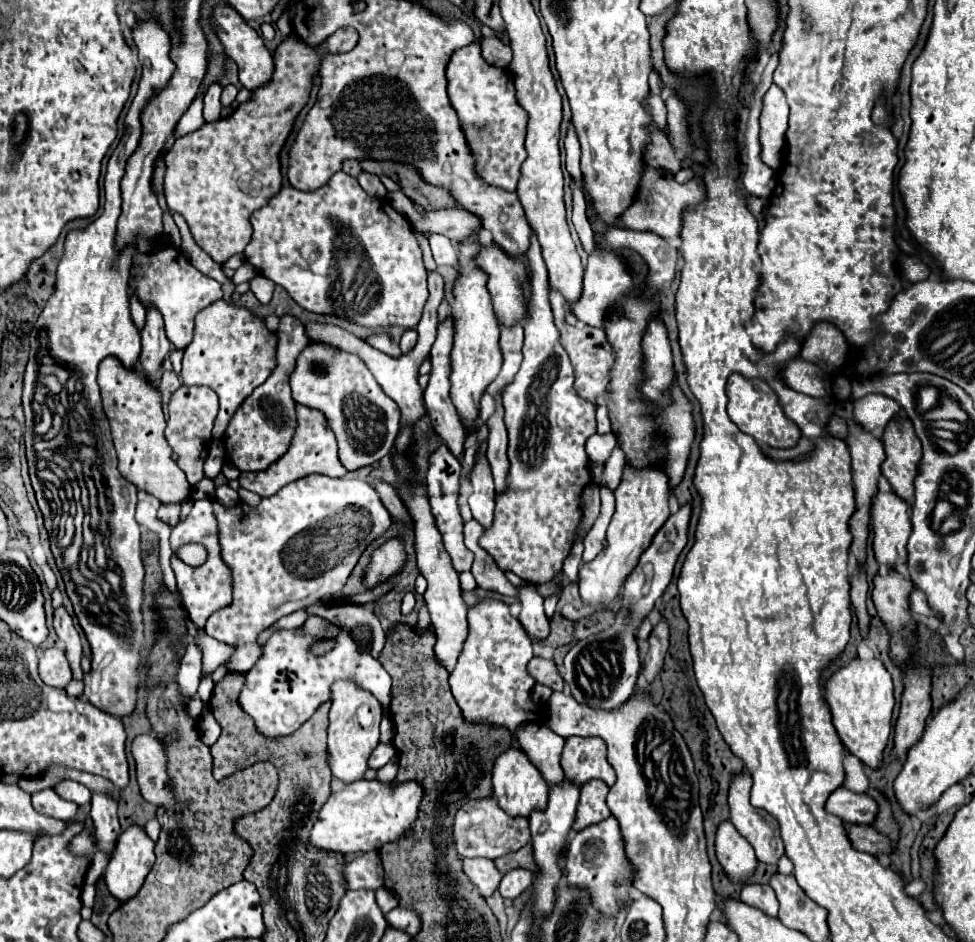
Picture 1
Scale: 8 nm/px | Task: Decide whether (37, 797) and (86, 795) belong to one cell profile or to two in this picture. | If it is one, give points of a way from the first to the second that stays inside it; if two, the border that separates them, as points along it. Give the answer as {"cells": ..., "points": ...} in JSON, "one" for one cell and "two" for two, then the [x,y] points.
{"cells":"two","points":[[53,788],[58,793],[58,796],[61,796],[68,802],[75,802],[79,806]]}

